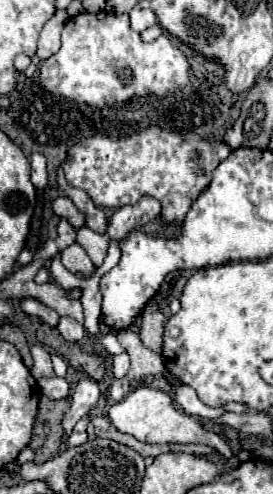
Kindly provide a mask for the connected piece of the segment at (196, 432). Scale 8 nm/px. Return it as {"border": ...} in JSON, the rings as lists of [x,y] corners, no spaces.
{"border":[[[138,387],[134,391],[130,391],[122,401],[114,403],[108,409],[108,419],[120,433],[134,435],[138,441],[144,441],[144,443],[154,443],[154,445],[158,445],[158,443],[202,443],[202,445],[214,447],[226,459],[234,456],[232,449],[220,435],[206,431],[200,425],[200,419],[178,411],[172,403],[172,397],[160,389]]]}

